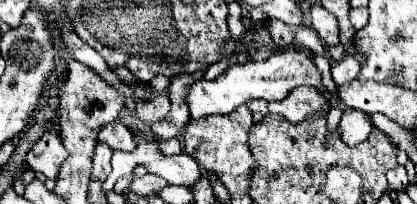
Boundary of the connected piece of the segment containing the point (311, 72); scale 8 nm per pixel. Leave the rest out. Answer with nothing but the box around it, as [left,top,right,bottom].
[187,46,321,118]

